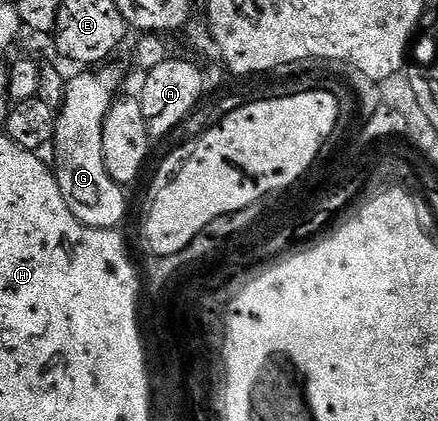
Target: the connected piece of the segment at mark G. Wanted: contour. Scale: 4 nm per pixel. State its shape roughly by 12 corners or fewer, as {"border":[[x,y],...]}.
{"border":[[121,78],[68,79],[51,143],[59,192],[109,232],[126,191],[107,172],[103,124]]}

